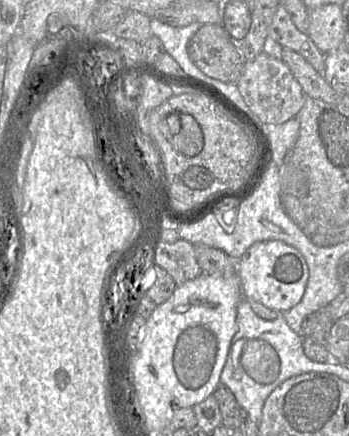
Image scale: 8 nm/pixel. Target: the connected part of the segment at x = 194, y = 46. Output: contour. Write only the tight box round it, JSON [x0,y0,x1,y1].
[187,24,246,83]

